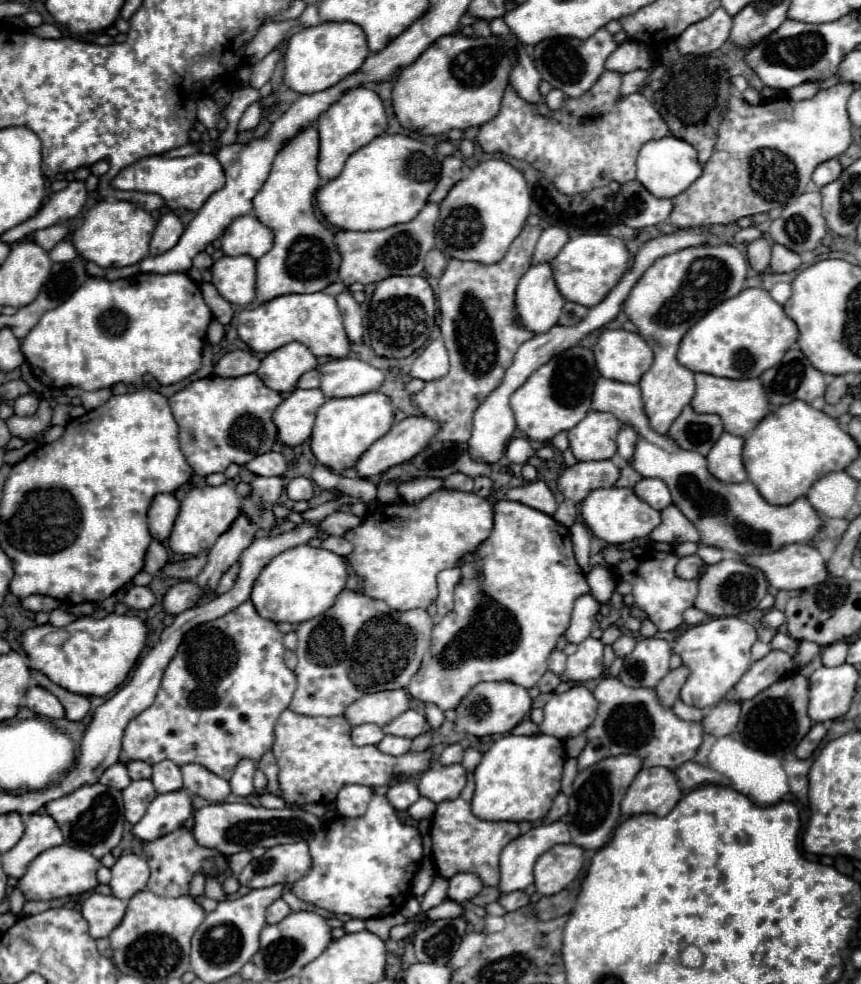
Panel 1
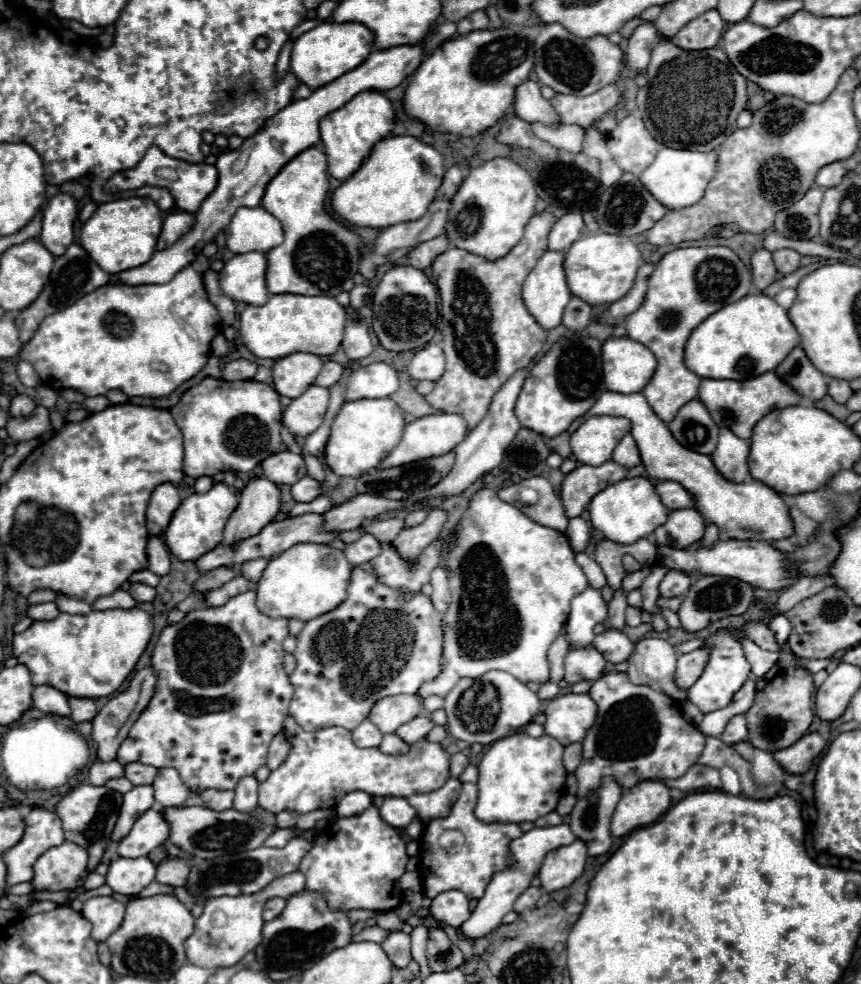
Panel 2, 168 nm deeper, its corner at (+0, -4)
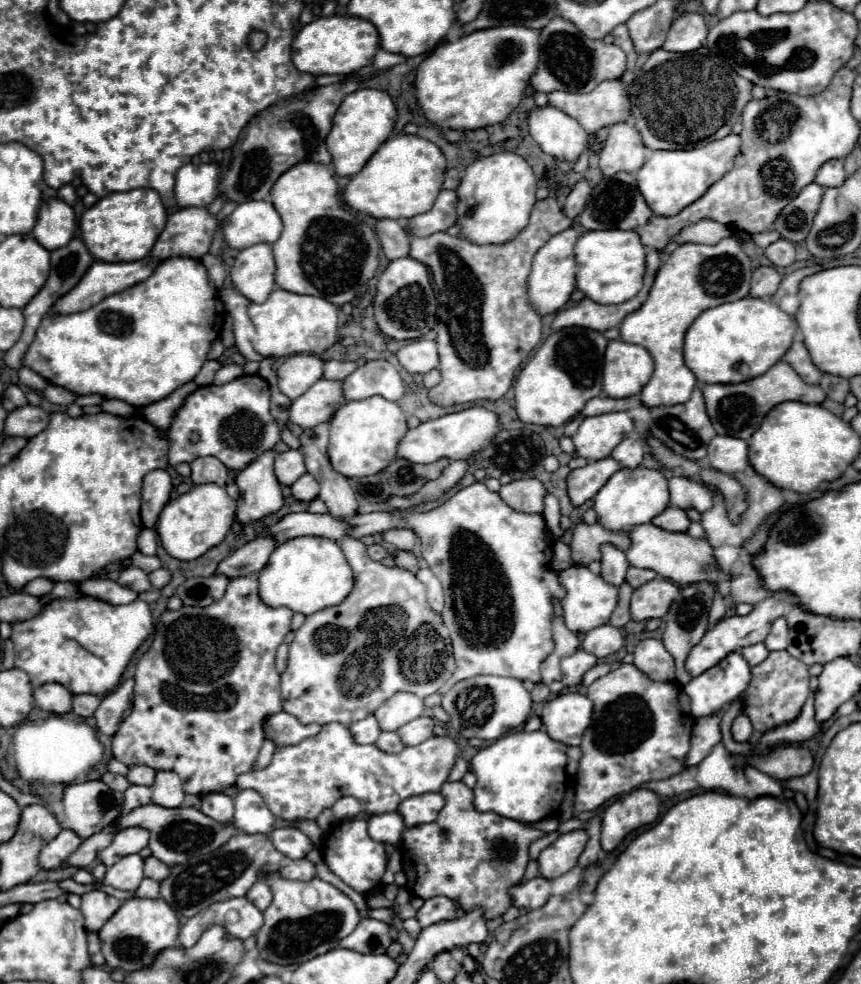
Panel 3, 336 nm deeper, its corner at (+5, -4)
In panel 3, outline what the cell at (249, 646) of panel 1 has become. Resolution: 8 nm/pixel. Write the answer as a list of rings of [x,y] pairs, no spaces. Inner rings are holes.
[[[241,576],[241,578],[233,578],[229,582],[229,588],[225,592],[225,596],[219,602],[213,602],[207,608],[187,608],[183,606],[177,612],[163,612],[159,622],[157,622],[157,630],[155,630],[155,638],[151,648],[139,658],[137,662],[137,670],[135,670],[135,696],[133,696],[133,710],[131,714],[121,722],[117,734],[113,736],[113,744],[111,744],[111,752],[113,758],[133,766],[133,764],[145,764],[153,770],[173,770],[179,774],[181,782],[183,782],[183,790],[187,794],[209,794],[209,792],[221,792],[225,788],[231,788],[237,780],[239,774],[243,772],[251,772],[253,762],[259,754],[259,748],[265,740],[265,732],[263,732],[263,722],[267,716],[273,716],[277,712],[281,712],[281,694],[279,694],[279,674],[275,670],[275,652],[279,648],[279,644],[283,642],[285,634],[291,630],[291,616],[293,612],[289,608],[269,608],[261,602],[259,594],[257,594],[257,580],[249,578],[249,576]]]

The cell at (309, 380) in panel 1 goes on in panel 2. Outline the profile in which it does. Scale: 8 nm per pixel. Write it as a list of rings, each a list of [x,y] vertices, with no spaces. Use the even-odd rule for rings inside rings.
[[[328,360],[328,362],[324,364],[324,368],[322,368],[322,372],[318,374],[318,378],[316,378],[316,382],[314,382],[314,384],[330,388],[332,384],[336,384],[336,382],[340,380],[340,376],[342,376],[342,370],[344,370],[344,368],[342,368],[338,362],[332,362],[332,360]]]

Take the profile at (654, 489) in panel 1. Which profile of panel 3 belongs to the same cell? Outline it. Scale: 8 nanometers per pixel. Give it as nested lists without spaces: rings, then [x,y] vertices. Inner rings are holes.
[[[673,476],[669,480],[669,494],[671,494],[671,506],[677,506],[681,510],[695,508],[699,512],[705,512],[713,506],[711,490],[685,476]]]

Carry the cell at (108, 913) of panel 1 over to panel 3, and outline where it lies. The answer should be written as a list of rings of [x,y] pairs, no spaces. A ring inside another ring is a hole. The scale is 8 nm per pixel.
[[[93,890],[81,896],[81,912],[85,916],[85,928],[89,932],[99,932],[101,926],[119,910],[121,902],[105,892]]]

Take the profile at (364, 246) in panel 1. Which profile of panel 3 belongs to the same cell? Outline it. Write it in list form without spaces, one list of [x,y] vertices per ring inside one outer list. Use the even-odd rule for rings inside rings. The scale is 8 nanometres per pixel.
[[[441,190],[429,212],[413,216],[407,220],[407,230],[419,238],[447,230],[449,226],[455,224],[455,218],[457,218],[455,204],[457,204],[455,192],[453,190]]]

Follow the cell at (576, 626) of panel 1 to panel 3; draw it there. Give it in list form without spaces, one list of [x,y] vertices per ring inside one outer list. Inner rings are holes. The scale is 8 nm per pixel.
[[[571,566],[563,572],[559,572],[559,580],[567,590],[567,596],[561,600],[563,620],[565,620],[565,626],[573,634],[589,632],[593,628],[609,624],[609,618],[611,618],[615,604],[617,604],[617,588],[609,586],[601,576],[593,574],[587,566]]]

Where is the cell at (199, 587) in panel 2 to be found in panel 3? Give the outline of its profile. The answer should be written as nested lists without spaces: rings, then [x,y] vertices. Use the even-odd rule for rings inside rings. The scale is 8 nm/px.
[[[255,538],[241,546],[239,550],[231,552],[223,562],[219,562],[215,574],[223,574],[227,578],[239,578],[239,576],[249,576],[257,574],[269,560],[269,554],[275,550],[273,540],[261,540]]]

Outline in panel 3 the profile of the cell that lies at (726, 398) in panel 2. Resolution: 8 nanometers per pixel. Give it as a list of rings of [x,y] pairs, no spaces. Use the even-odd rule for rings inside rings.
[[[785,360],[777,362],[773,368],[769,368],[765,374],[751,378],[747,382],[739,382],[739,384],[703,384],[703,396],[705,396],[705,406],[707,406],[707,414],[713,422],[713,428],[717,430],[717,434],[723,436],[737,436],[747,440],[761,424],[761,420],[765,418],[765,414],[787,400],[797,400],[797,402],[805,402],[805,404],[821,404],[827,396],[825,392],[821,392],[819,386],[809,386],[805,384],[797,372],[793,372],[793,368],[789,368],[789,364],[785,364]]]

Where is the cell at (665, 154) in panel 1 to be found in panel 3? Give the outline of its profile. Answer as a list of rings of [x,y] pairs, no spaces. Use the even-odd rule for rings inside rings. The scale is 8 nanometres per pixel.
[[[729,134],[723,140],[713,140],[693,150],[655,150],[637,172],[637,186],[641,188],[645,200],[649,200],[649,208],[653,208],[655,214],[675,216],[685,206],[693,204],[693,200],[703,196],[705,190],[725,172],[729,172],[739,146],[741,136]]]

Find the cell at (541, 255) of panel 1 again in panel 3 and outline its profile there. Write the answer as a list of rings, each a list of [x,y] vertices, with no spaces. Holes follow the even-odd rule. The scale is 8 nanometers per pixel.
[[[581,180],[581,182],[573,188],[573,192],[567,196],[565,206],[563,206],[563,214],[565,214],[569,220],[575,220],[575,218],[583,212],[585,204],[587,204],[587,198],[589,198],[589,192],[591,192],[589,182]]]

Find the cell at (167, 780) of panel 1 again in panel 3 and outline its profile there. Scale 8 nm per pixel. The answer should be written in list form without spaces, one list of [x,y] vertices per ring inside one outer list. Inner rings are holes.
[[[157,772],[151,790],[153,790],[151,802],[163,808],[179,808],[185,798],[181,780],[175,772]]]

